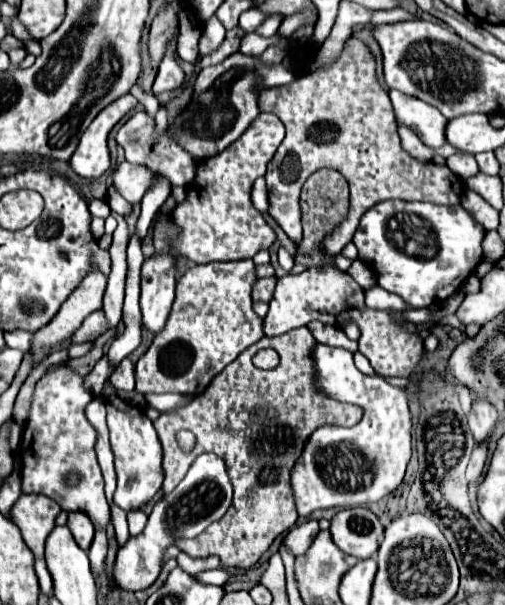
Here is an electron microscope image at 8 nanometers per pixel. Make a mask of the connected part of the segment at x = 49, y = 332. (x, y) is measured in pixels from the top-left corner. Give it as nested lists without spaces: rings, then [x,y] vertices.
[[[100,272],[88,274],[82,280],[82,286],[74,290],[74,294],[70,294],[66,306],[58,310],[54,322],[38,330],[38,334],[34,336],[32,354],[36,354],[42,346],[52,346],[56,342],[62,342],[72,332],[76,332],[76,328],[82,324],[86,316],[90,316],[96,310],[102,310],[104,290],[106,290],[106,276]]]

